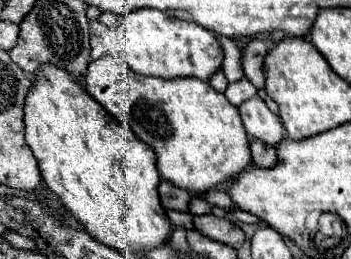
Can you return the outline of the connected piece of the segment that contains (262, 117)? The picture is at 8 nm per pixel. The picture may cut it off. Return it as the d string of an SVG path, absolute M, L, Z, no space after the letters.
M259 96L243 102L239 106L239 114L251 138L257 138L269 146L277 146L285 138L281 118L275 116Z

